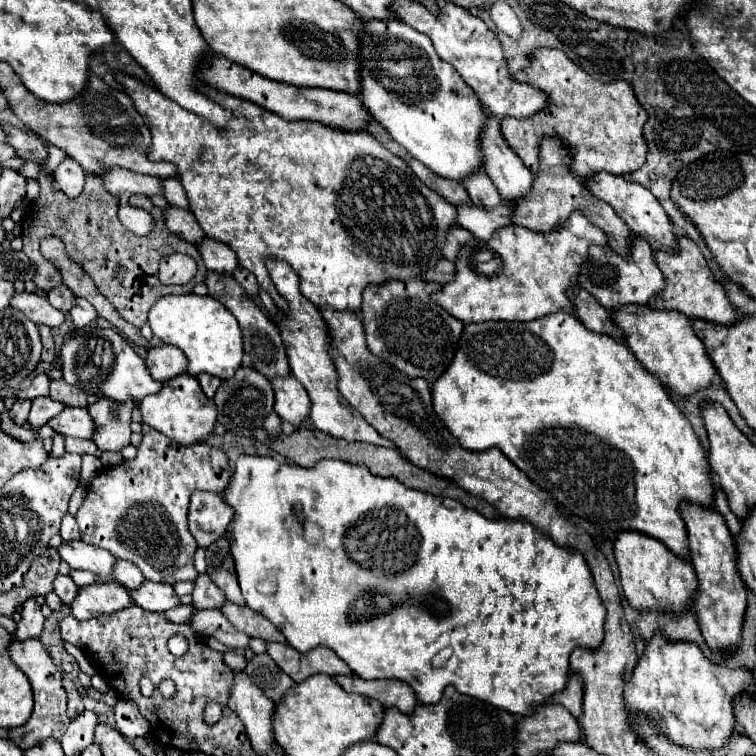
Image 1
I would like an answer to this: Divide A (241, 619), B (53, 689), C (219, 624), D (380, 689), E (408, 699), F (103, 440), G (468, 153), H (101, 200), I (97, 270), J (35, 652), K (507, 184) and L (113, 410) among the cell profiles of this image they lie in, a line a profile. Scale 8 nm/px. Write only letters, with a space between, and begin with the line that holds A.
A
B J
C
D E
F L
G
H I
K

